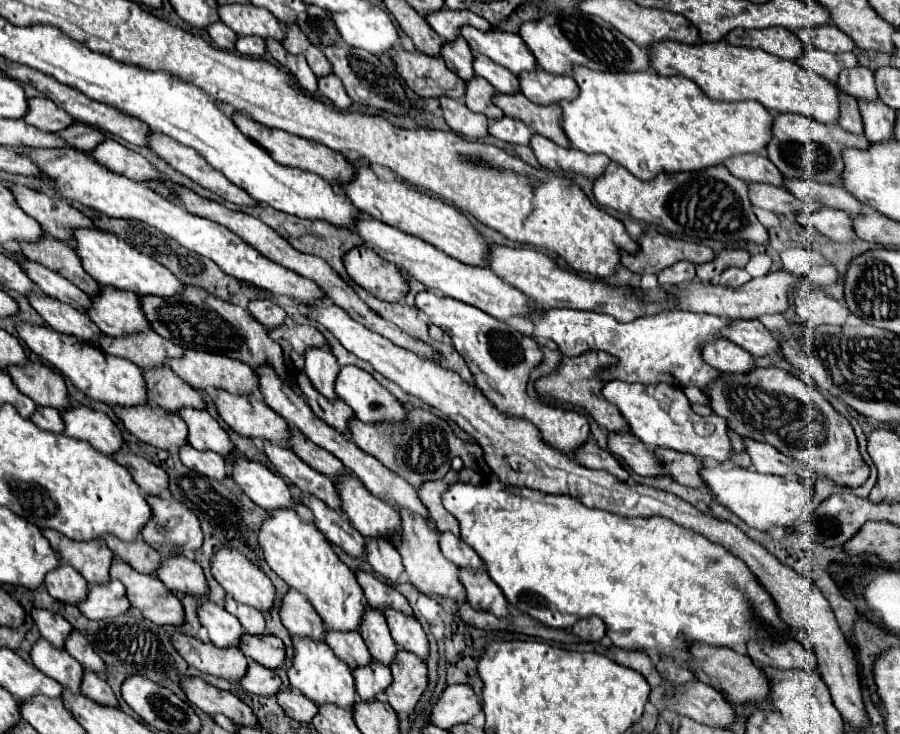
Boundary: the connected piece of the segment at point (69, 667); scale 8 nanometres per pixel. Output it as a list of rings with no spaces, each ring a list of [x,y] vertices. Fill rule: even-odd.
[[[39,639],[31,649],[31,661],[41,673],[53,677],[71,693],[79,693],[79,683],[83,681],[83,667],[65,649],[55,649],[45,639]]]

